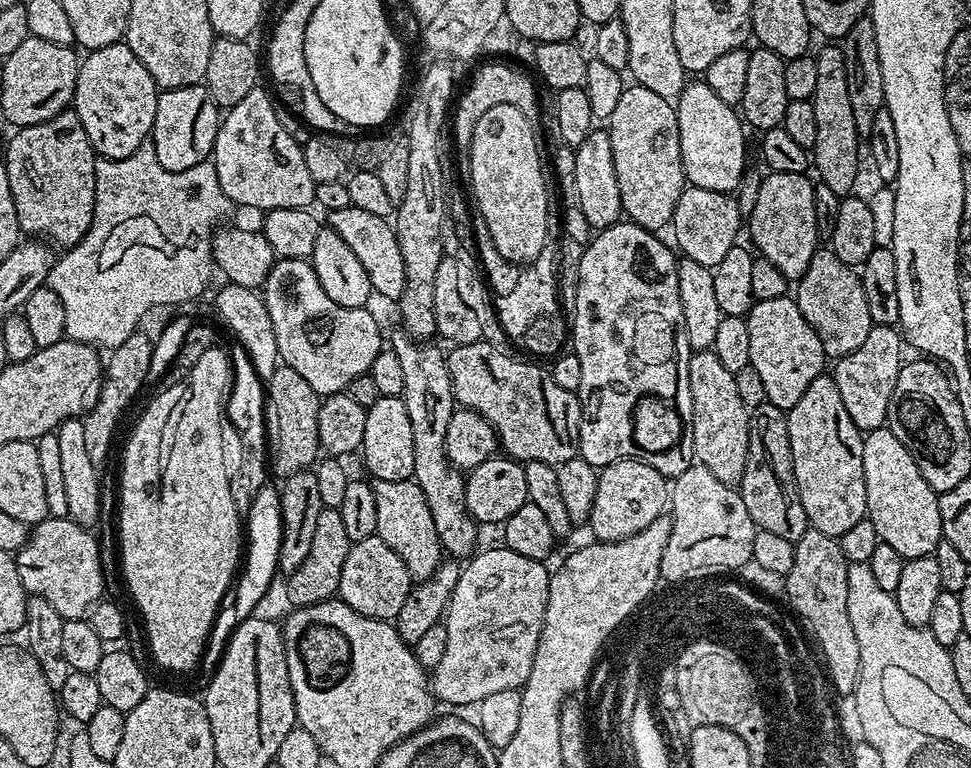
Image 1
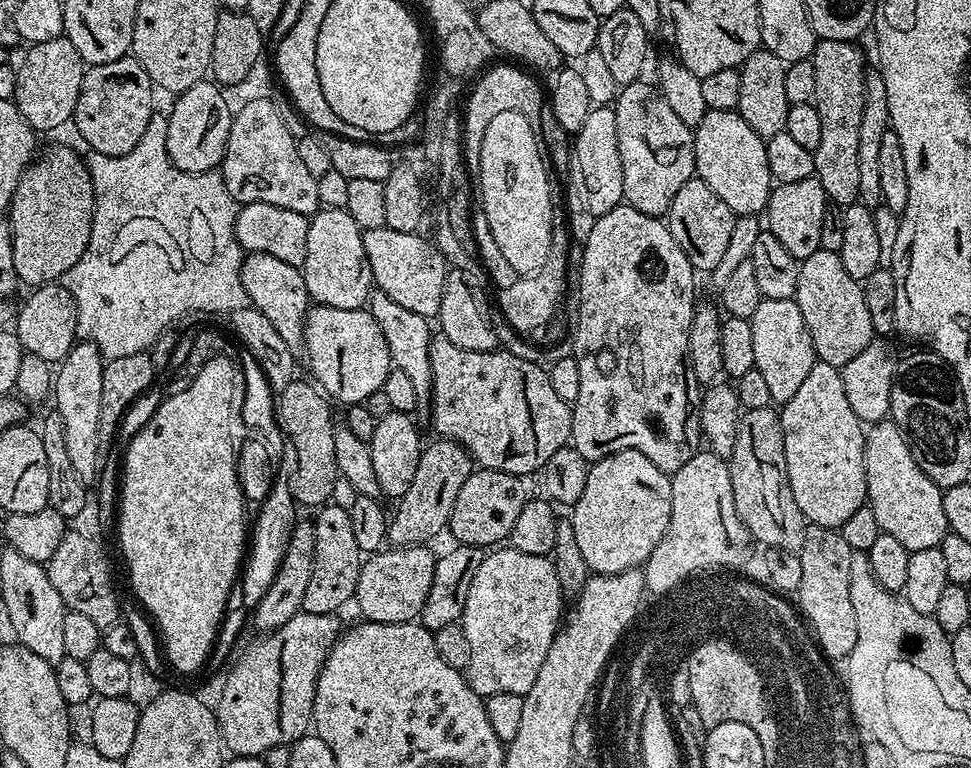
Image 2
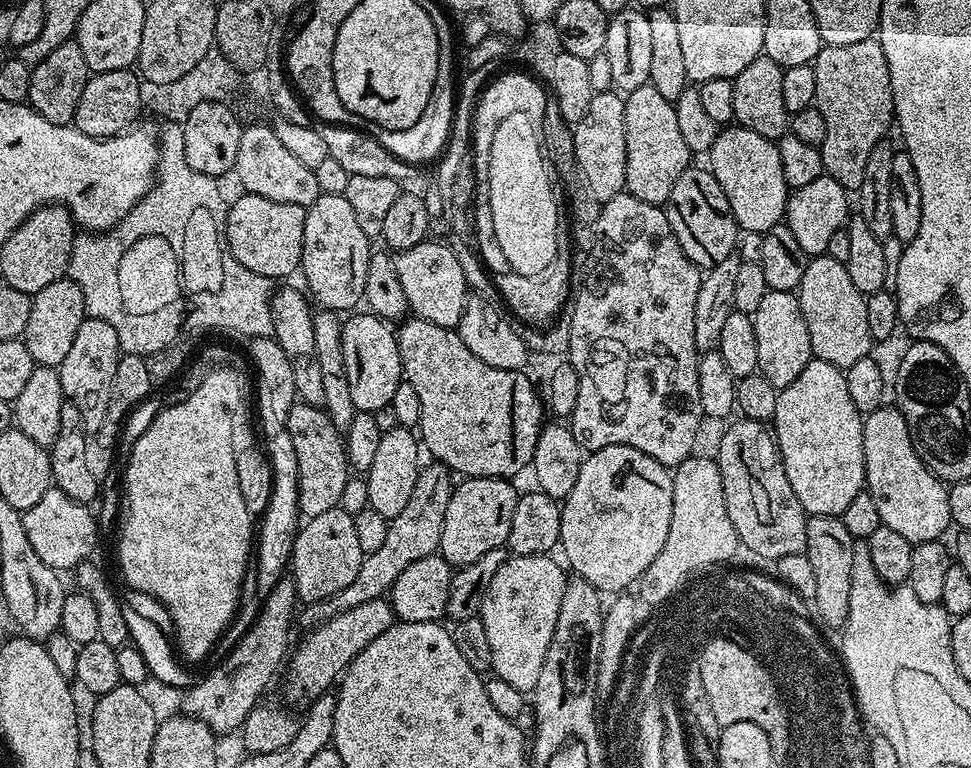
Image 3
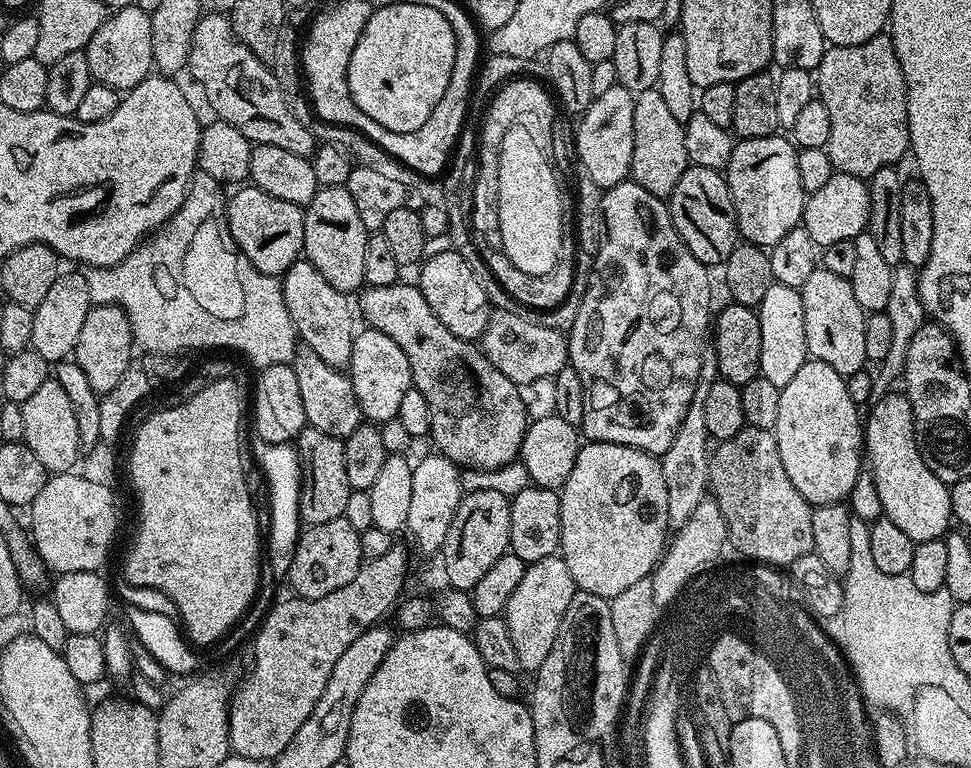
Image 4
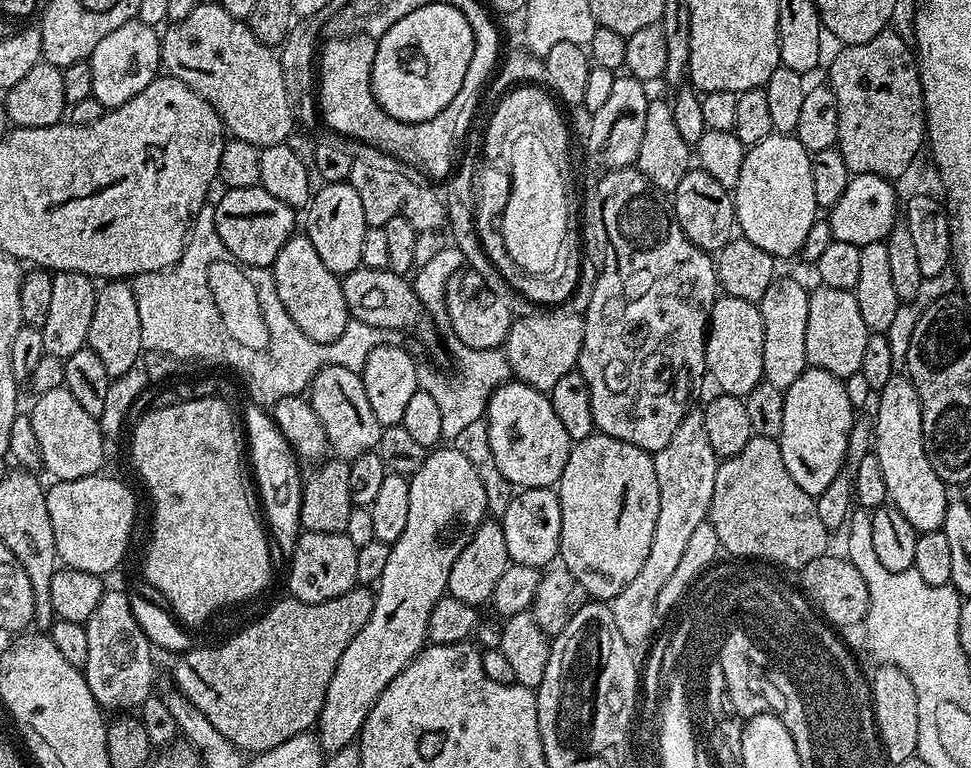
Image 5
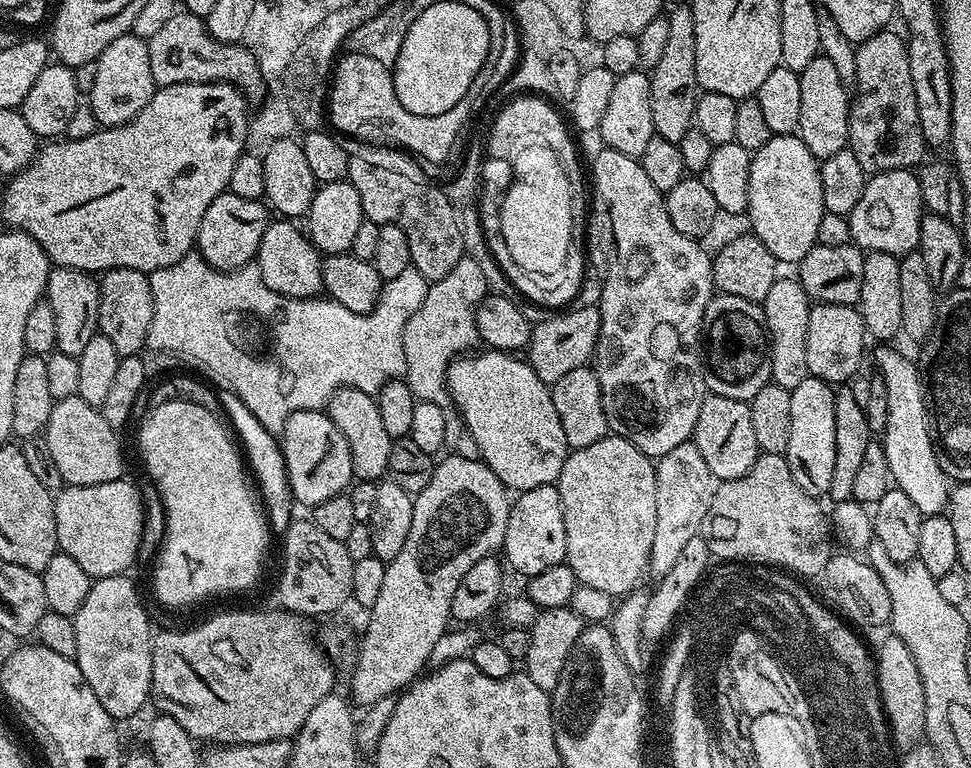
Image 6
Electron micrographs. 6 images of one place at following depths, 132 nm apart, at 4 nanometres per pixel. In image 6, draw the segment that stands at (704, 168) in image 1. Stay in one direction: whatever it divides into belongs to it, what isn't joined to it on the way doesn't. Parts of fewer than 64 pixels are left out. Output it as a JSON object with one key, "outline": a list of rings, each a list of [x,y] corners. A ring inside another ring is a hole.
{"outline":[[[773,134],[766,146],[752,153],[750,202],[746,213],[746,219],[752,223],[751,235],[758,237],[781,265],[796,266],[816,245],[818,225],[824,214],[822,178],[816,156],[806,150],[799,135]]]}

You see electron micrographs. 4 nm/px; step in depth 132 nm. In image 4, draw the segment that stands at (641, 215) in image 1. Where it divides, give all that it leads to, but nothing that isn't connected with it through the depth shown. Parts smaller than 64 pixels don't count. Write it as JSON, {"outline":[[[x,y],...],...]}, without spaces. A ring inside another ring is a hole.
{"outline":[[[660,88],[642,90],[635,93],[634,102],[634,158],[630,178],[642,190],[650,190],[650,194],[661,198],[671,197],[674,186],[678,186],[678,178],[688,167],[686,154],[686,138],[684,124],[674,114],[663,100]]]}

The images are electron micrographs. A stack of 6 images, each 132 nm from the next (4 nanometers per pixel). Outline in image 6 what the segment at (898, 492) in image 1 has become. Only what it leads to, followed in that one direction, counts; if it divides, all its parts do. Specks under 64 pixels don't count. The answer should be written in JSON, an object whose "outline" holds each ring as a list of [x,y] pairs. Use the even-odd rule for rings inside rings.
{"outline":[[[880,346],[876,352],[875,371],[886,382],[886,430],[882,443],[886,450],[886,462],[890,462],[890,474],[895,487],[907,494],[910,502],[918,506],[920,515],[938,516],[948,507],[950,481],[938,466],[936,451],[932,445],[932,433],[928,422],[928,401],[919,367],[916,368],[899,352],[896,346]]]}

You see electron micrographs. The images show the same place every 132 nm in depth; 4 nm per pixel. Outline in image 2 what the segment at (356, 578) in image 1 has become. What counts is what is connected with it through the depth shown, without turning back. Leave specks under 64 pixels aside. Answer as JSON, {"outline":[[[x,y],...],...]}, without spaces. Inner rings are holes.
{"outline":[[[409,546],[397,548],[385,547],[379,552],[371,553],[361,563],[358,574],[358,586],[354,597],[354,604],[360,607],[360,612],[365,621],[374,624],[411,624],[419,617],[422,606],[426,602],[426,594],[430,594],[430,586],[434,582],[434,566],[437,553],[431,552],[428,546]]]}

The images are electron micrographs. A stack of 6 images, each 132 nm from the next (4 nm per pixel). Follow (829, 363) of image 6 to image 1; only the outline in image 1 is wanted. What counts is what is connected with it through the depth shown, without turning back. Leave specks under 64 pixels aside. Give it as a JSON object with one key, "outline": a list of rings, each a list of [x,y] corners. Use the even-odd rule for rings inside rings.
{"outline":[[[817,247],[806,274],[795,285],[794,299],[798,310],[802,310],[802,318],[806,318],[814,334],[818,334],[825,357],[833,361],[854,354],[854,350],[866,342],[866,334],[870,334],[874,326],[866,306],[866,290],[860,281],[860,272],[853,265],[842,262],[831,247]]]}

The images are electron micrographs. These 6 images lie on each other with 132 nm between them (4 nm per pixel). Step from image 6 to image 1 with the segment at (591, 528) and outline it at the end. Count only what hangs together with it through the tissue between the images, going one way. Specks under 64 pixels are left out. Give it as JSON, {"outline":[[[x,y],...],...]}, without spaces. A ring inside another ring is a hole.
{"outline":[[[615,460],[599,469],[594,490],[594,506],[586,521],[597,541],[625,540],[650,526],[659,516],[665,515],[670,504],[670,484],[654,466],[640,460]]]}

